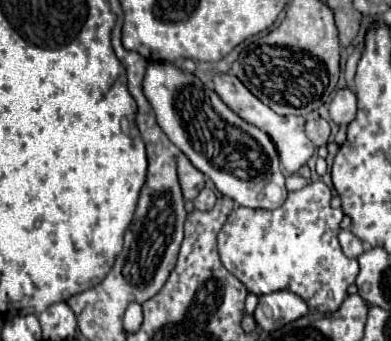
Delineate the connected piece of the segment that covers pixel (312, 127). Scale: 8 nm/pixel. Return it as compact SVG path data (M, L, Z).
M317 119L317 121L309 121L305 125L305 131L307 131L307 137L313 141L313 145L321 147L321 145L327 145L331 127L329 127L329 123L325 119Z

